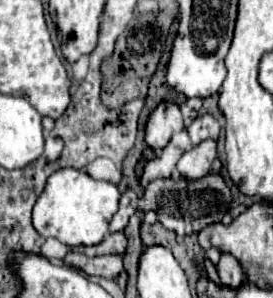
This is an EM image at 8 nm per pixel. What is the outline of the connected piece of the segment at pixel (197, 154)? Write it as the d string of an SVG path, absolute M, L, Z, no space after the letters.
M205 139L199 145L195 145L191 151L183 153L183 157L177 163L177 173L191 179L203 177L211 169L215 157L217 157L217 141Z

